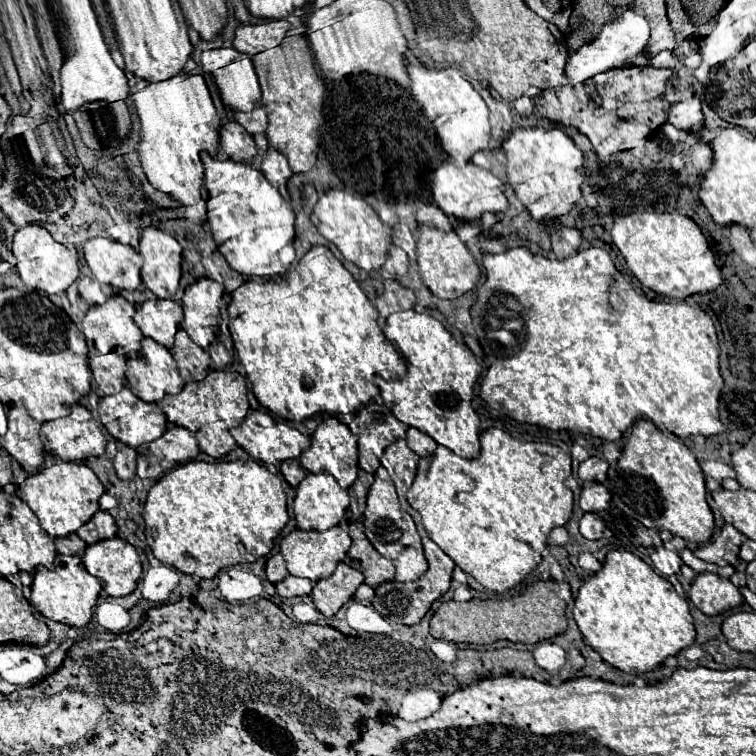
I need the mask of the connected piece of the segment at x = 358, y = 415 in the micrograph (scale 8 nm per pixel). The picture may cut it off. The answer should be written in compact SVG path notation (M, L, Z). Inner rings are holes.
M377 402L365 404L361 410L355 412L351 422L351 432L357 432L357 448L359 448L359 466L375 474L383 450L399 438L405 438L407 426L399 422L393 412Z

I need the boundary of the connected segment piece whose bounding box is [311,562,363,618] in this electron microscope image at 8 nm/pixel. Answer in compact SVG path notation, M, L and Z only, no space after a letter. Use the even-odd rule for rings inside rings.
M339 562L335 572L329 578L323 578L319 582L315 582L311 598L313 604L317 606L317 610L323 616L333 616L337 614L337 610L351 600L351 596L355 594L357 586L363 584L363 576L361 572L357 572L355 568Z

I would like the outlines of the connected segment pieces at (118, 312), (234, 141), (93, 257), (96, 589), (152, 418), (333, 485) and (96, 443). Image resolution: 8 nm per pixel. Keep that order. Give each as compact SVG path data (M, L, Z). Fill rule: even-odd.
M113 294L105 304L91 306L83 318L83 334L95 342L101 354L117 348L125 348L133 342L141 342L143 334L133 322L135 306L129 304L121 294Z
M227 122L225 126L221 126L219 130L221 136L221 148L225 150L225 154L235 160L235 162L251 162L257 154L253 136L249 132L245 132L245 128L241 124Z
M91 238L85 242L83 246L83 256L93 272L93 276L99 280L99 282L105 282L105 284L111 284L115 286L115 290L138 290L142 286L141 272L141 256L137 254L135 248L131 246L125 246L121 242L115 242L111 238Z
M57 554L53 570L37 568L37 572L33 576L31 590L33 590L31 592L31 604L45 618L55 620L55 622L63 622L69 626L85 626L85 624L89 624L89 620L93 616L93 606L99 598L101 582L85 570L83 560L79 556Z
M123 388L117 394L99 398L99 418L101 418L103 426L107 428L107 432L115 440L119 440L119 442L123 442L123 444L127 444L131 448L137 448L141 444L153 442L159 436L163 436L165 430L167 430L167 418L163 414L163 410L157 404L143 402L129 388Z
M307 474L293 502L297 528L329 530L339 524L349 506L349 494L331 474Z
M73 404L71 414L45 422L41 426L41 440L47 450L57 454L65 462L81 462L89 456L103 456L105 436L91 420L85 406Z

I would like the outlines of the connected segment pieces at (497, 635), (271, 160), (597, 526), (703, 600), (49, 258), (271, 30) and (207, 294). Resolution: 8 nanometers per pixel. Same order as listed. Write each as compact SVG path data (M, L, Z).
M564 581L533 582L527 592L511 600L479 600L469 602L441 602L431 618L431 636L447 642L467 644L491 644L495 640L511 640L521 644L537 644L549 640L567 628L565 611L567 602L572 600L570 585Z
M269 148L267 150L267 156L263 160L263 166L261 166L261 172L265 174L265 178L275 186L285 186L287 180L291 178L291 168L289 168L289 162L287 162L287 156L277 152L275 148Z
M587 512L587 514L583 514L583 518L579 520L579 528L581 528L581 534L583 534L587 540L599 540L599 538L603 536L605 522L601 520L599 514Z
M703 572L693 580L689 590L689 600L707 616L721 614L743 602L739 588L731 584L729 578L721 578L711 572Z
M27 224L15 232L13 254L17 258L17 272L29 290L43 290L47 294L63 294L79 278L77 252L55 242L51 234L39 224Z
M269 20L263 24L241 24L235 32L233 46L245 54L259 54L275 48L287 36L291 24L287 20Z
M211 278L197 280L195 284L185 288L185 320L181 322L181 329L185 330L189 338L201 348L207 348L217 338L221 298L223 286Z

